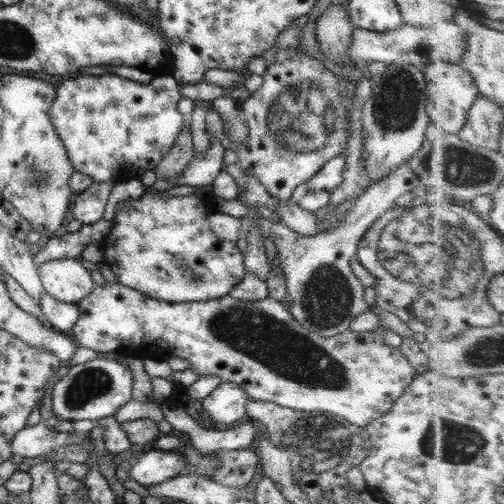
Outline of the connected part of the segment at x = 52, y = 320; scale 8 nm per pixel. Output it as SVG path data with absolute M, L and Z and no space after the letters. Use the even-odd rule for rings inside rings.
M45 291L39 293L38 303L41 307L42 322L54 331L68 333L77 321L79 309L76 303L61 302Z

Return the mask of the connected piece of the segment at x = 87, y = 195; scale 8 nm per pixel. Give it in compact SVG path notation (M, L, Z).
M93 182L89 188L74 196L69 218L79 220L83 225L101 220L113 186L111 182Z

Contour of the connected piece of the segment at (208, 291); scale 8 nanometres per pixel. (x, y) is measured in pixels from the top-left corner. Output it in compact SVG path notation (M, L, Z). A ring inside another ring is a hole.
M145 188L138 200L123 200L116 205L111 228L99 242L101 262L113 272L117 283L163 302L203 302L226 295L244 277L244 255L235 242L218 239L210 231L207 211L213 211L211 197L199 200L194 196L161 196L157 192L150 193Z

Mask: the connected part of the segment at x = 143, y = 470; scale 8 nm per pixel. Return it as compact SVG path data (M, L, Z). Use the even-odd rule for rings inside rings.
M180 450L147 451L131 466L128 478L141 486L155 486L179 476L184 464L186 460Z

